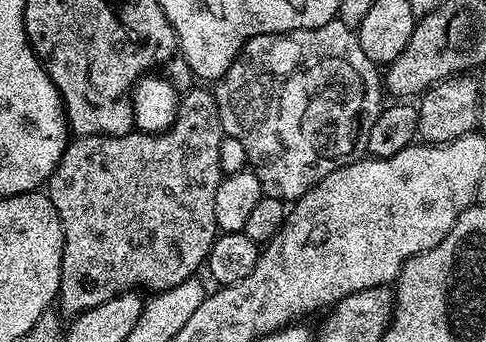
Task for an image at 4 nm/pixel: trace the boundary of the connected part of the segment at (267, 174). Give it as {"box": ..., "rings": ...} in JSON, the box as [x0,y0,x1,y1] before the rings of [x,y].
{"box":[214,17,382,201],"rings":[[[338,17],[332,19],[326,25],[318,25],[314,29],[285,31],[282,35],[259,35],[254,37],[242,48],[240,56],[233,61],[230,69],[226,69],[226,73],[221,79],[215,80],[214,83],[214,94],[218,101],[218,121],[222,125],[225,135],[242,141],[242,149],[246,149],[248,167],[258,177],[264,195],[285,201],[301,199],[315,183],[322,181],[322,177],[342,169],[346,165],[356,163],[359,159],[368,155],[370,128],[374,125],[374,121],[378,121],[382,110],[380,91],[382,95],[382,75],[377,64],[372,63],[370,57],[366,57],[366,53],[362,53],[359,34],[353,28],[342,25],[342,21]]]}

